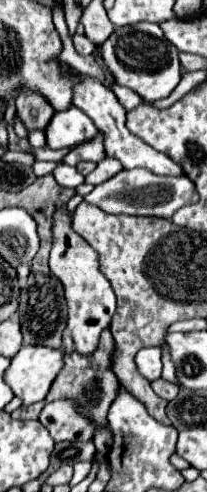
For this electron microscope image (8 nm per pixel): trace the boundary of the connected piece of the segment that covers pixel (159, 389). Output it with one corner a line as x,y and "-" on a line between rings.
155,379
155,381
151,383
151,387
153,387
153,391
155,391
159,397
163,397
165,401
171,401
171,399
179,393
179,385
175,385
175,383
171,383
171,381
165,381
165,379

